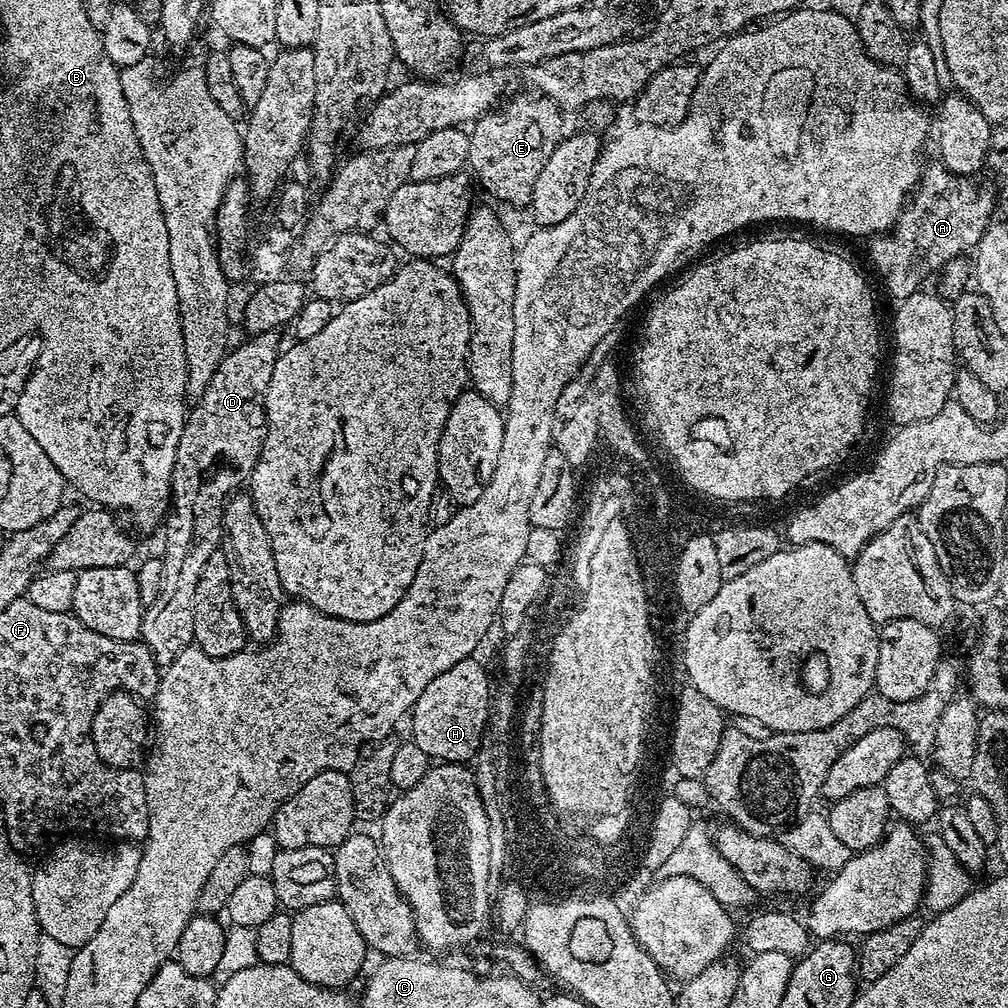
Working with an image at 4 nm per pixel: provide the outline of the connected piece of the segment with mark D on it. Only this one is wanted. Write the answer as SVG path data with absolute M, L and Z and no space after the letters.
M270 332L252 336L245 344L237 348L235 345L222 358L218 370L214 370L214 378L210 378L210 386L206 386L202 398L191 405L184 421L182 438L178 438L172 499L162 521L165 580L154 604L144 609L139 634L139 639L161 666L172 664L180 651L194 641L196 576L202 574L206 558L221 547L224 504L256 469L268 429L264 395L282 351L281 345L276 345L276 338Z

